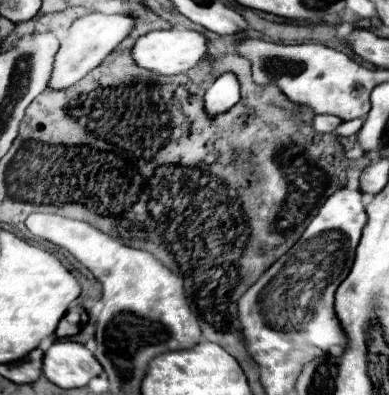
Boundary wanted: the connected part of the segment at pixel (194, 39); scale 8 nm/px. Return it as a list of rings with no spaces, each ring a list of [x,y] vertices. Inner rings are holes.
[[[164,29],[164,31],[150,31],[142,35],[132,47],[132,59],[138,67],[148,69],[152,73],[176,75],[192,69],[204,57],[204,51],[206,51],[206,39],[202,33],[190,29]]]

